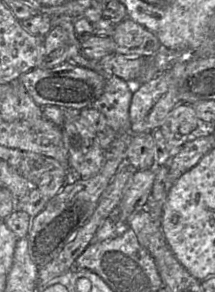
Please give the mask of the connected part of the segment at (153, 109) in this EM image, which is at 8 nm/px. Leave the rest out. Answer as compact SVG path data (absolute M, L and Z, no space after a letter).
M171 69L143 83L134 92L129 108L131 134L152 133L180 103Z

